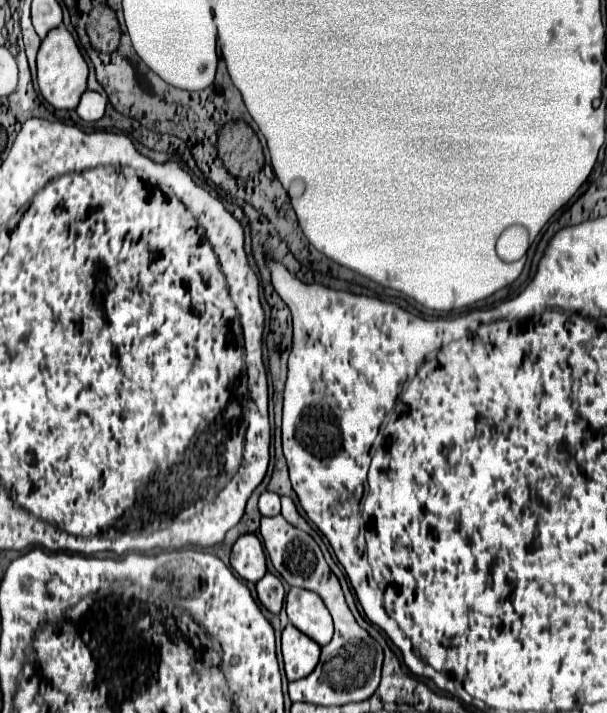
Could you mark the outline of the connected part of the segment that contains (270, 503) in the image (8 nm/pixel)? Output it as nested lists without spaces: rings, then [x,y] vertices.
[[[264,492],[258,502],[262,516],[276,516],[280,514],[280,496],[274,492]]]

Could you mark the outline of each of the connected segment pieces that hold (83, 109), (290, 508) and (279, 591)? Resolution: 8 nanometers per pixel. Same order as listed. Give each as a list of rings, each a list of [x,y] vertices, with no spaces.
[[[86,90],[80,98],[80,104],[76,108],[78,116],[86,122],[96,122],[104,116],[104,110],[106,110],[106,104],[108,100],[104,96],[100,96],[98,92],[92,92],[92,90]]]
[[[288,496],[282,498],[282,516],[284,516],[292,526],[296,526],[296,528],[300,528],[300,530],[306,530],[306,532],[312,532],[312,526],[300,516],[300,512],[296,510],[294,502],[292,502]]]
[[[266,572],[264,578],[260,578],[256,582],[256,594],[258,594],[258,600],[262,602],[262,606],[268,608],[272,614],[280,612],[282,602],[284,602],[284,586],[274,574]]]

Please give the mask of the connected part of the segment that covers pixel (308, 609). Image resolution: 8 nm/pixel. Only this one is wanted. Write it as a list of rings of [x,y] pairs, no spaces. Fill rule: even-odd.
[[[290,588],[284,608],[290,622],[314,642],[324,646],[328,640],[332,640],[332,616],[328,614],[324,602],[320,602],[318,594],[304,588]]]

